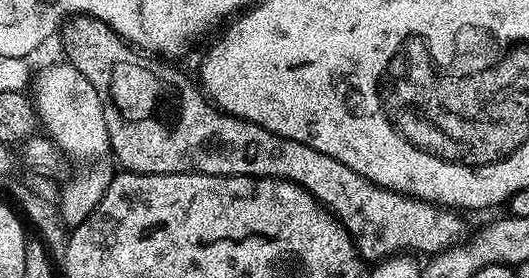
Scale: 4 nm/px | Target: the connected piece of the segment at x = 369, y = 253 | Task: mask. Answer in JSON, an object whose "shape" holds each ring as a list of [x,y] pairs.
{"shape":[[[106,22],[100,26],[102,32],[102,52],[90,50],[96,56],[74,56],[78,62],[78,74],[98,90],[102,102],[102,114],[106,118],[108,146],[111,155],[116,155],[119,167],[126,172],[137,172],[143,176],[154,174],[178,174],[179,172],[201,172],[211,176],[257,176],[271,180],[289,180],[304,188],[312,197],[323,204],[348,232],[365,261],[381,262],[391,256],[401,254],[435,254],[461,243],[464,232],[464,220],[459,211],[445,208],[439,204],[430,204],[427,200],[417,200],[415,196],[405,196],[403,192],[392,192],[389,188],[380,188],[374,182],[362,178],[350,166],[322,154],[302,142],[284,140],[248,120],[230,116],[214,107],[197,88],[197,85],[184,76],[176,76],[168,92],[160,92],[160,76],[154,69],[148,68],[141,53],[115,32]]]}

